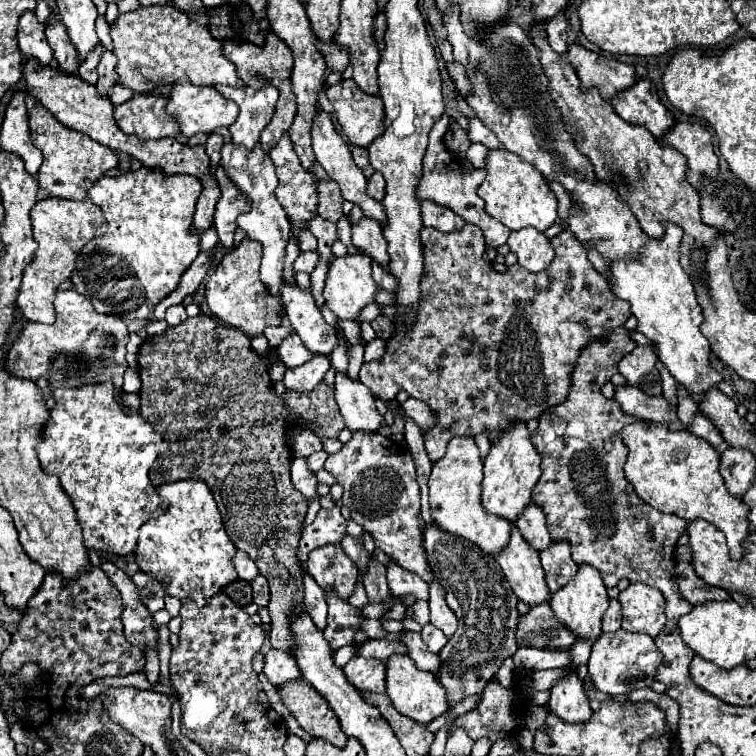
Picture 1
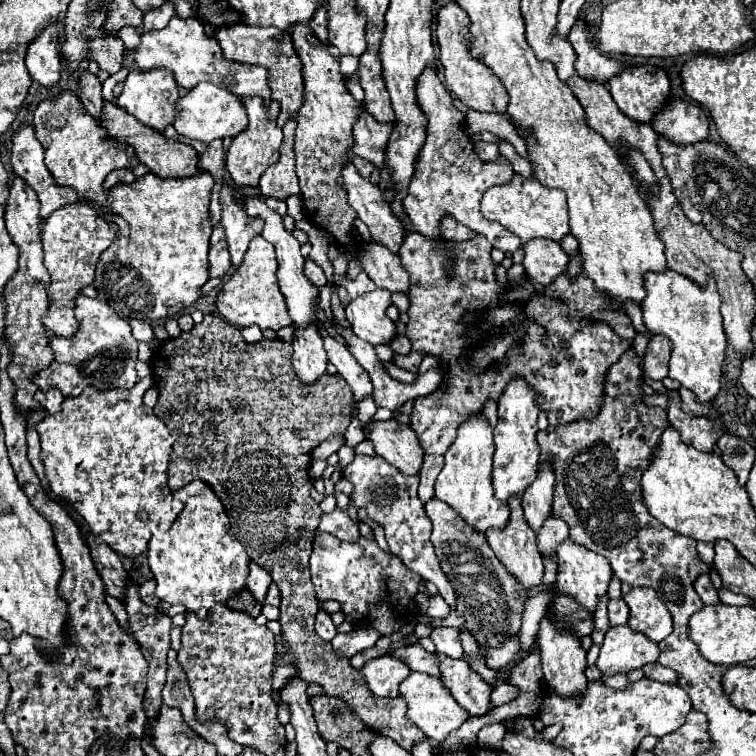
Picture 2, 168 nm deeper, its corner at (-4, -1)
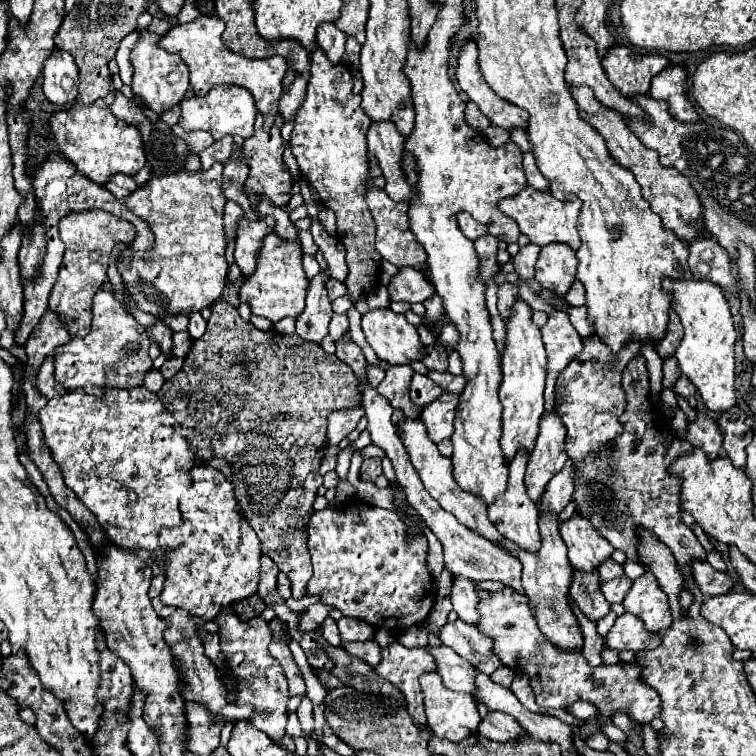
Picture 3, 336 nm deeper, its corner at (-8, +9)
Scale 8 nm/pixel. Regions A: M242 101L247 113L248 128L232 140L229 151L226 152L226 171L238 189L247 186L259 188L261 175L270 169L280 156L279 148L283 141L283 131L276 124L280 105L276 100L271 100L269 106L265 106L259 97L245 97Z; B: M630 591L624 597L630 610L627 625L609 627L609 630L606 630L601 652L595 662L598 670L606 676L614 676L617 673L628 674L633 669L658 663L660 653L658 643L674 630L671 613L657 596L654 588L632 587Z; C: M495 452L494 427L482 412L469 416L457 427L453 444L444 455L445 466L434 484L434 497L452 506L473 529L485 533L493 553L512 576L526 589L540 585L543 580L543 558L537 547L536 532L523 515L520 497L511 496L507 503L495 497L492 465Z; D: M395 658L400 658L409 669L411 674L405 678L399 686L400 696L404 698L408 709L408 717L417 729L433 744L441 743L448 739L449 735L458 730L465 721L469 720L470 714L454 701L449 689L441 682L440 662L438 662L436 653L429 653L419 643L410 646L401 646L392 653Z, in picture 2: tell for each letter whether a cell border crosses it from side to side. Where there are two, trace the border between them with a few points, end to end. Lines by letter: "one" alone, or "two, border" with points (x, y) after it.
A: one
B: two, border (627, 625), (636, 631), (640, 631), (657, 643)
C: two, border (506, 503), (509, 511), (506, 523), (502, 527), (491, 527), (486, 533)
D: two, border (412, 671), (428, 673), (439, 678)

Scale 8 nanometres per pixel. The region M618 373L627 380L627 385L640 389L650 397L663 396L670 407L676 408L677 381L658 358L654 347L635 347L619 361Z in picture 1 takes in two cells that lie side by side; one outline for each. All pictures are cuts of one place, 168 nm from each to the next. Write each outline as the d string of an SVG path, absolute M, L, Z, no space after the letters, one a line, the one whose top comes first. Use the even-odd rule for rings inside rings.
M635 347L633 352L628 353L619 361L618 373L627 380L627 385L640 389L640 391L650 395L650 397L660 397L662 396L662 381L656 367L657 359L658 354L656 354L654 347Z
M661 358L656 360L656 367L662 381L662 396L667 400L670 407L676 408L676 405L678 404L677 381L675 377L669 373L669 370L665 368L665 364L661 362Z

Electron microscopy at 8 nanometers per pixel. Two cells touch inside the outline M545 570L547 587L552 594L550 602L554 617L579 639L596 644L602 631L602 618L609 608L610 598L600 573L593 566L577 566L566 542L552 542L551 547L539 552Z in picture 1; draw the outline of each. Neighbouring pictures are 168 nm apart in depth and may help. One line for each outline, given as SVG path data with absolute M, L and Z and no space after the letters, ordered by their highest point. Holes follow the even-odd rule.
M552 542L551 547L540 551L539 555L551 594L562 589L579 570L579 566L571 557L570 546L566 542Z
M580 565L579 570L562 589L552 594L550 602L554 617L579 639L596 644L602 631L602 618L609 608L610 598L600 573L593 566Z

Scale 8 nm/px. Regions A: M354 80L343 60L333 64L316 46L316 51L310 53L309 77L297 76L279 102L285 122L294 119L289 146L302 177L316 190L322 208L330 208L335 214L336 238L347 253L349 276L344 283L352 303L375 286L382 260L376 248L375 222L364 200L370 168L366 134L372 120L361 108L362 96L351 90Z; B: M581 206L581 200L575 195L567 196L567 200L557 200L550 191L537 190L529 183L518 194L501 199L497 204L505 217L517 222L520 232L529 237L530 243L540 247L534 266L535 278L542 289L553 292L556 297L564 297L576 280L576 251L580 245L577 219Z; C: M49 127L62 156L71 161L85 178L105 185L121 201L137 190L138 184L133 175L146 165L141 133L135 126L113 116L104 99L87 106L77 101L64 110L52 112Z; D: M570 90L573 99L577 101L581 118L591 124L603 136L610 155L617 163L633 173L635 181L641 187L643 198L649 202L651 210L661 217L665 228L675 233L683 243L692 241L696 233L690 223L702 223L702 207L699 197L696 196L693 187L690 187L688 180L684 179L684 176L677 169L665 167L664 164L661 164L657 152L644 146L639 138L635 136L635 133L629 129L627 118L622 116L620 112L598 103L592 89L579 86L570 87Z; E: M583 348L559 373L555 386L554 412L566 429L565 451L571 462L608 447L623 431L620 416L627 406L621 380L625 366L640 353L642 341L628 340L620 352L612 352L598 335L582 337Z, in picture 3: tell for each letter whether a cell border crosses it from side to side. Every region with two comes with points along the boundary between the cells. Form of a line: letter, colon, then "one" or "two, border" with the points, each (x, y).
A: two, border (308, 77), (304, 99), (298, 107), (294, 118)
B: two, border (540, 247), (550, 242), (563, 242), (575, 251)
C: two, border (132, 176), (118, 171), (112, 174), (103, 184)
D: one
E: one

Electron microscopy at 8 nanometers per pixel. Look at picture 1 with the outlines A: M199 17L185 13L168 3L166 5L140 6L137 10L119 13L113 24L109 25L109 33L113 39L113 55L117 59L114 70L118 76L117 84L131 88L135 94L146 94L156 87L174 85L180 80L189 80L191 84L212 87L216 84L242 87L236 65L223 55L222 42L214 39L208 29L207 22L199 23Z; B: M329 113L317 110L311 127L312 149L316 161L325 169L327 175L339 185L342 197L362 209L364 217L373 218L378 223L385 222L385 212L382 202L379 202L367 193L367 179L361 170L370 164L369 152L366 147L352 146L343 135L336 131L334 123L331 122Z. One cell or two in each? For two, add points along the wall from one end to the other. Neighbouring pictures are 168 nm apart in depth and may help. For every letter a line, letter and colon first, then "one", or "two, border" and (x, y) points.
A: one
B: two, border (351, 145), (349, 148), (352, 159), (362, 169)

